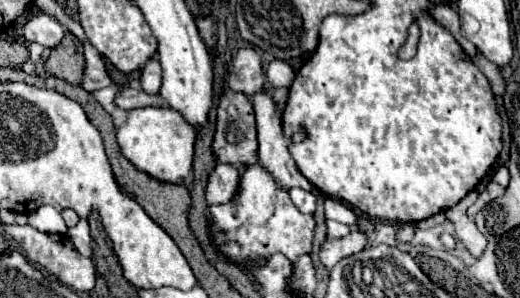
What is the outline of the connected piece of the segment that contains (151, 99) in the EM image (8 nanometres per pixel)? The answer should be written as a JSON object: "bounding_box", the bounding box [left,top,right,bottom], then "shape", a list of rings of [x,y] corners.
{"bounding_box":[116,87,164,109],"shape":[[[128,87],[124,89],[118,99],[116,99],[118,107],[120,109],[138,109],[138,107],[148,107],[148,105],[164,105],[162,97],[158,97],[158,93],[142,93],[140,89],[134,89],[134,87]]]}

